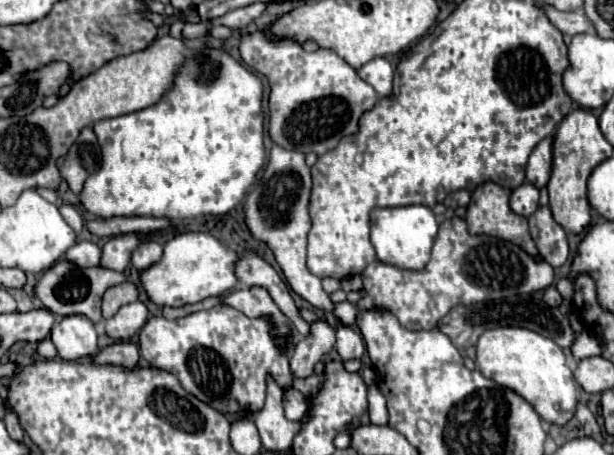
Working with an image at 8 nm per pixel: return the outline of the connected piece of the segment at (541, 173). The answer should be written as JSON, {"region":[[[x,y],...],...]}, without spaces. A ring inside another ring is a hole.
{"region":[[[546,137],[536,145],[528,159],[526,181],[542,189],[550,179],[550,169],[552,169],[552,137]]]}

